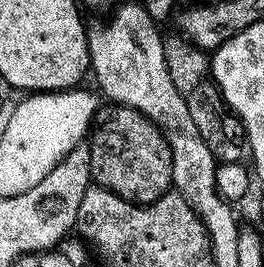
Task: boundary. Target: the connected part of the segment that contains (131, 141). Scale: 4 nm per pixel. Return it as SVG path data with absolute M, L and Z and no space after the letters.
M104 103L89 129L89 166L96 185L131 204L152 204L173 188L173 154L161 130L124 104Z

